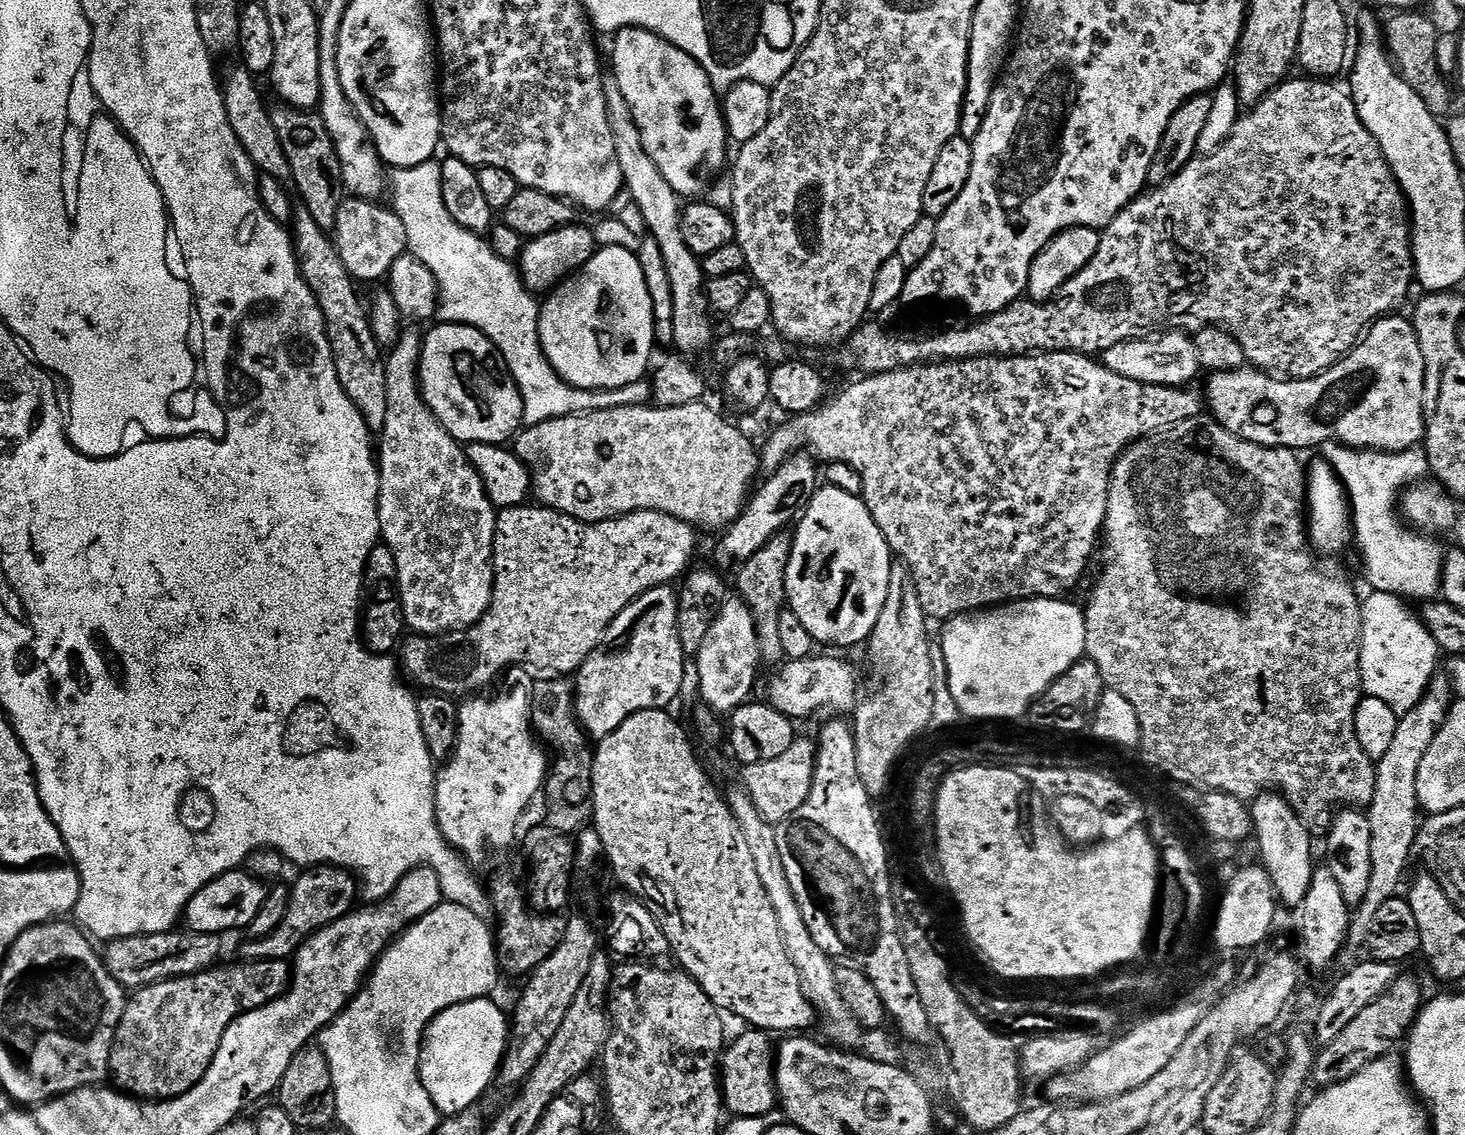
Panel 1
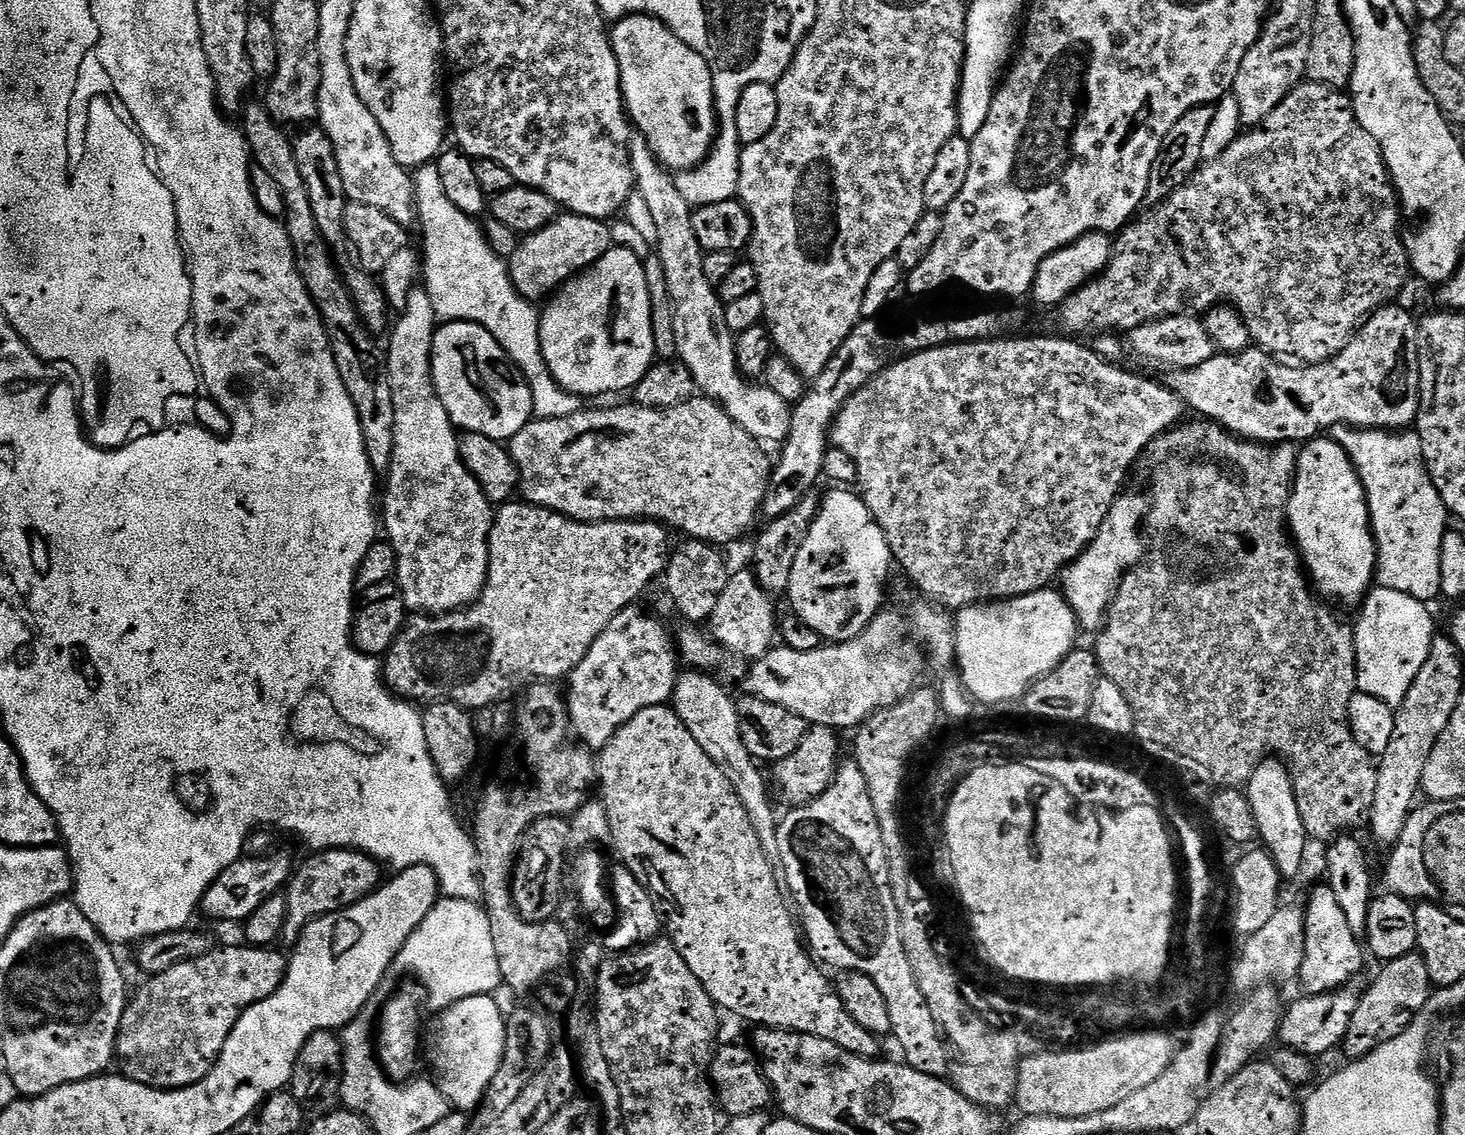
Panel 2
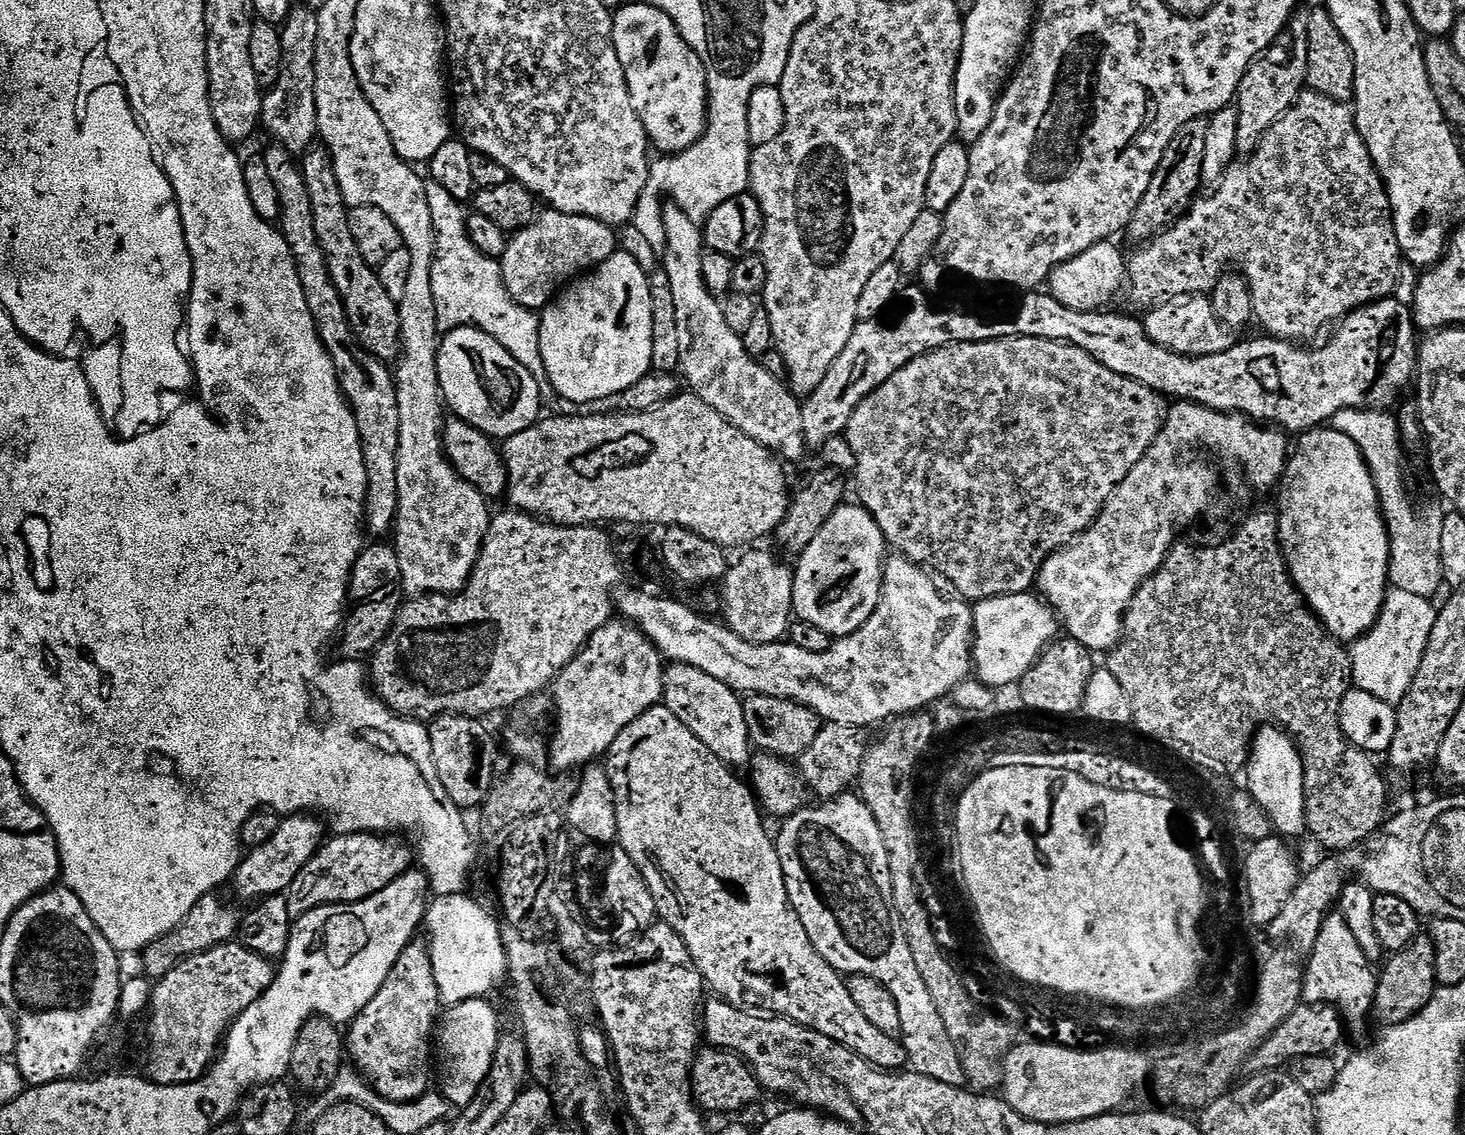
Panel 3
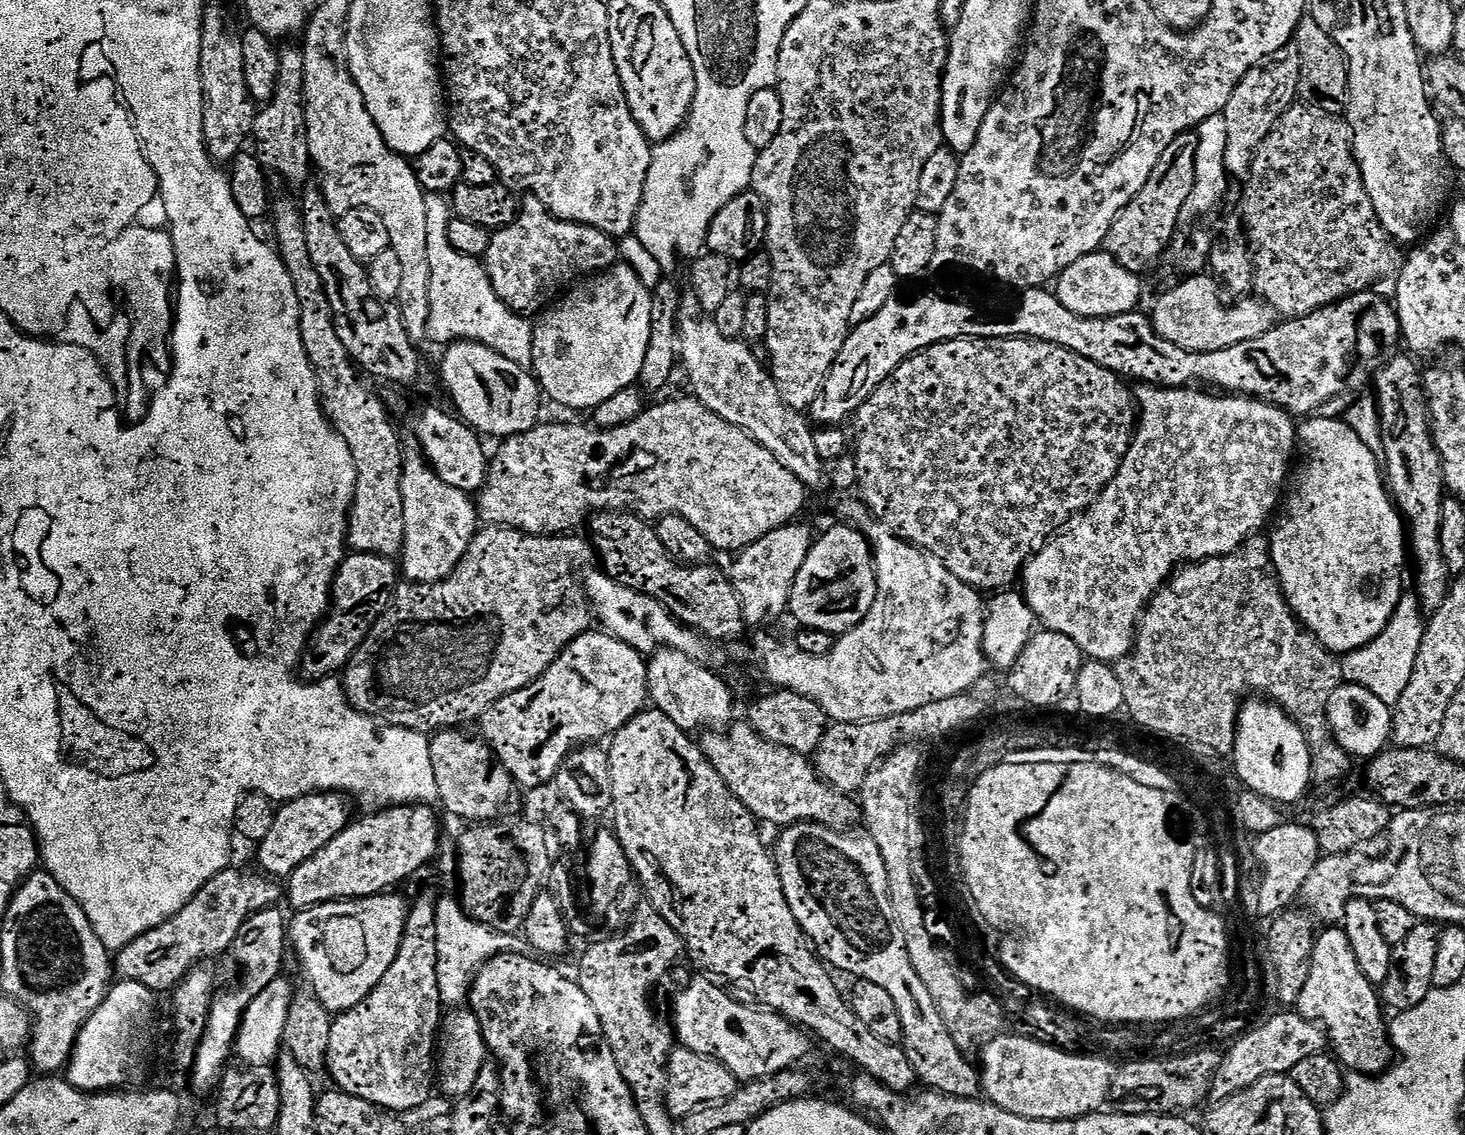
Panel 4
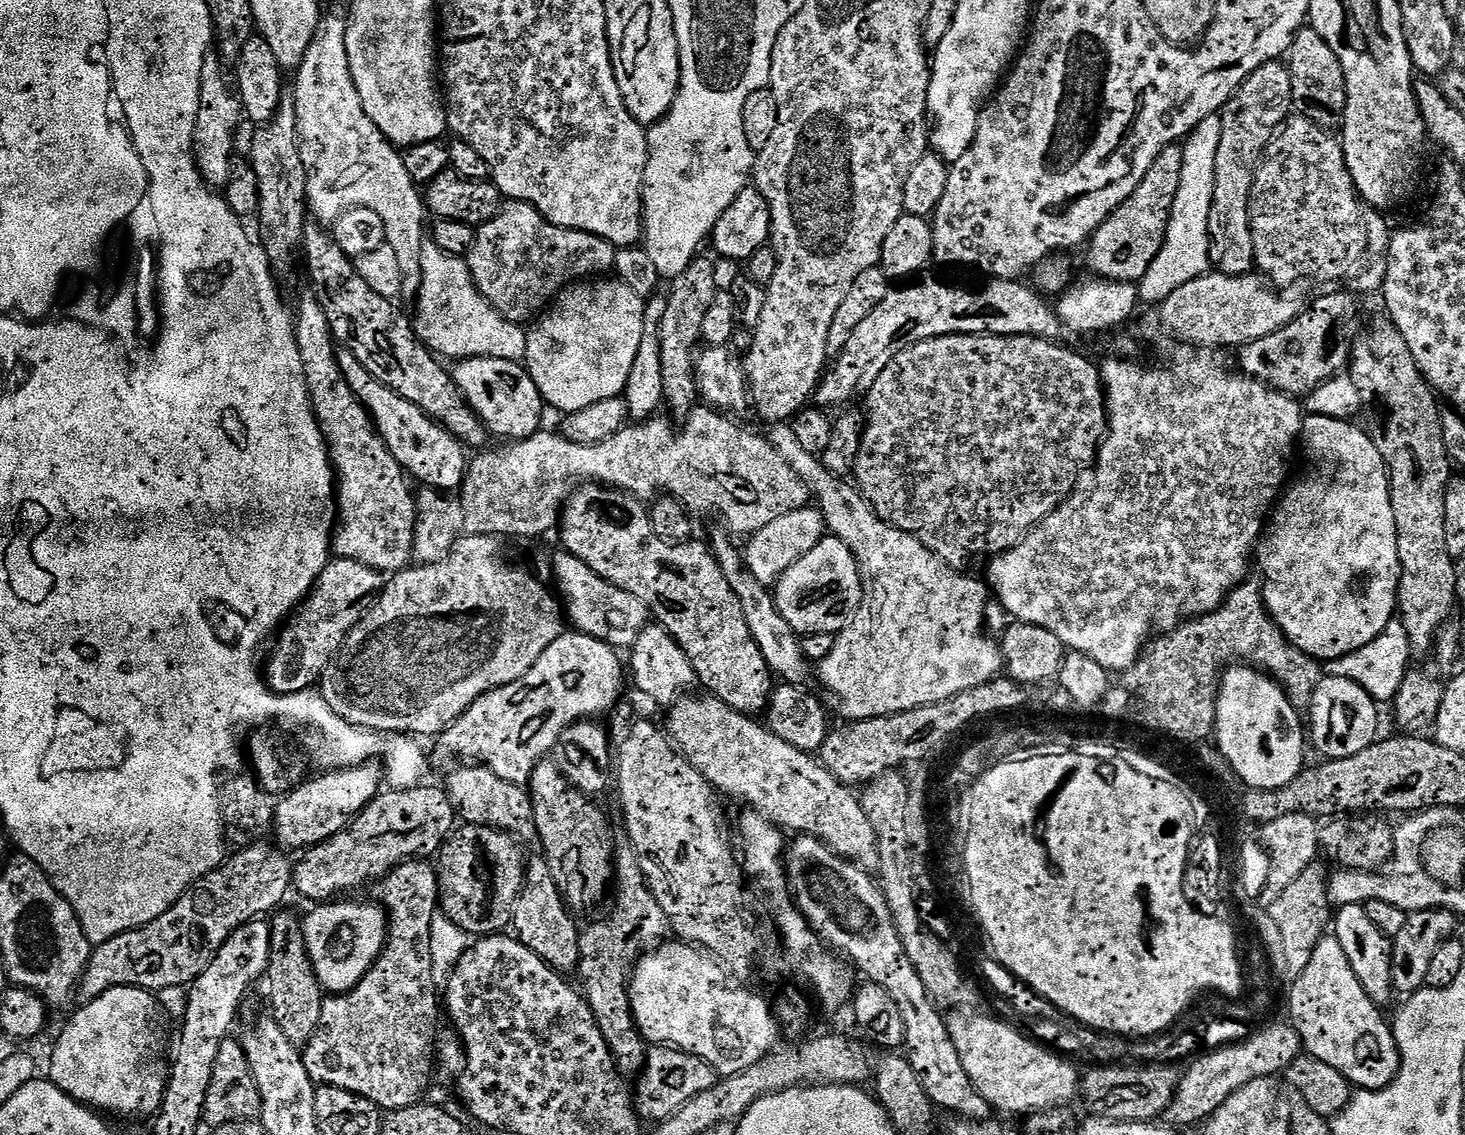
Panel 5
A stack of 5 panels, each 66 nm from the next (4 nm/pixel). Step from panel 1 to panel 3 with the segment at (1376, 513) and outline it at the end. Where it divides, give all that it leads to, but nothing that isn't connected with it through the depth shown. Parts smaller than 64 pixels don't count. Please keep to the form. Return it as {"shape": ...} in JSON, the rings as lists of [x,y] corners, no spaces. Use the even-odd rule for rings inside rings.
{"shape":[[[1347,408],[1334,414],[1329,427],[1346,434],[1362,450],[1367,468],[1378,490],[1380,511],[1384,516],[1391,542],[1391,561],[1388,564],[1389,585],[1409,591],[1419,597],[1433,599],[1444,586],[1441,562],[1443,511],[1434,508],[1416,510],[1404,484],[1404,446],[1399,432],[1399,421],[1381,409]]]}

